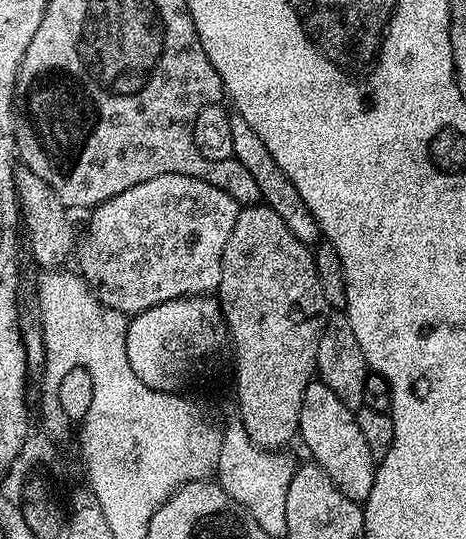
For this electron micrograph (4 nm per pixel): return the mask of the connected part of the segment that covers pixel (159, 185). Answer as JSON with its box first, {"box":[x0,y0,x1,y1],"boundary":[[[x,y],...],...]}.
{"box":[78,174,241,316],"boundary":[[[185,174],[154,176],[154,180],[118,192],[91,211],[92,219],[78,242],[79,273],[102,305],[129,316],[141,314],[166,300],[211,295],[219,287],[222,252],[241,209],[241,203],[206,180]]]}

